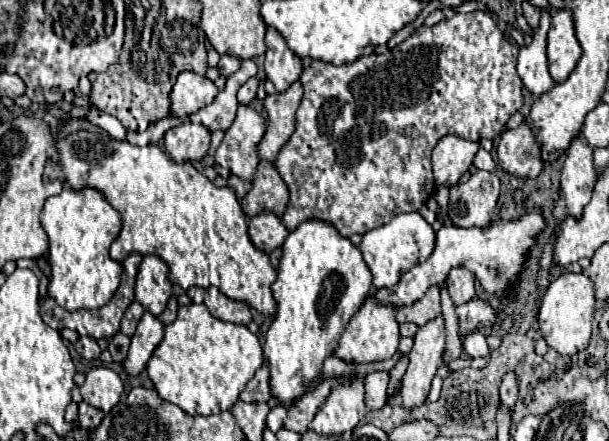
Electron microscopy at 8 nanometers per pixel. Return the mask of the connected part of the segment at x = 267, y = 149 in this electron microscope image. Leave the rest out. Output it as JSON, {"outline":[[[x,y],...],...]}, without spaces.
{"outline":[[[293,82],[289,90],[265,98],[267,130],[257,146],[257,156],[261,160],[273,162],[281,146],[291,138],[295,130],[295,112],[299,108],[301,96],[303,96],[303,86],[299,82]]]}

